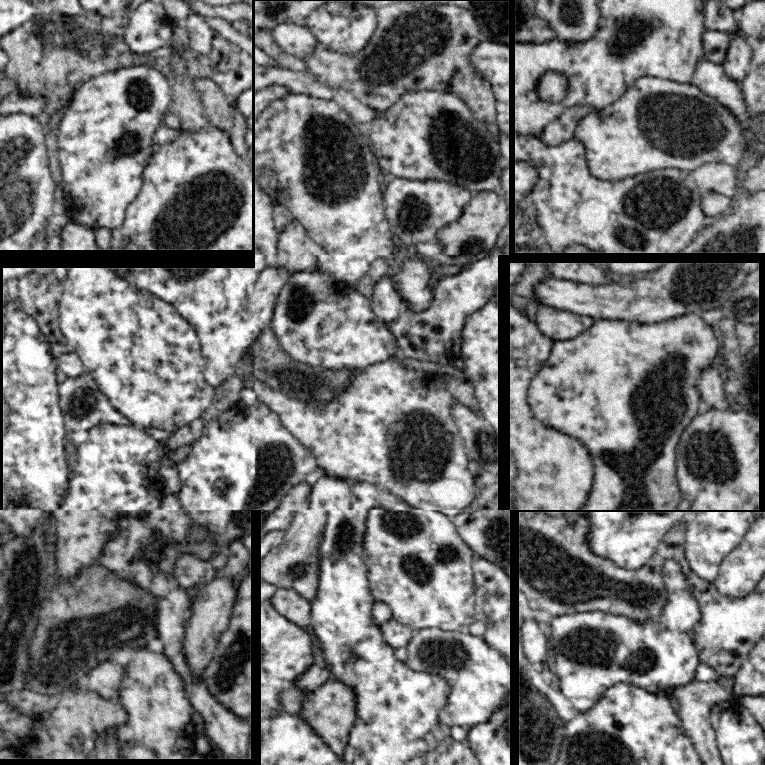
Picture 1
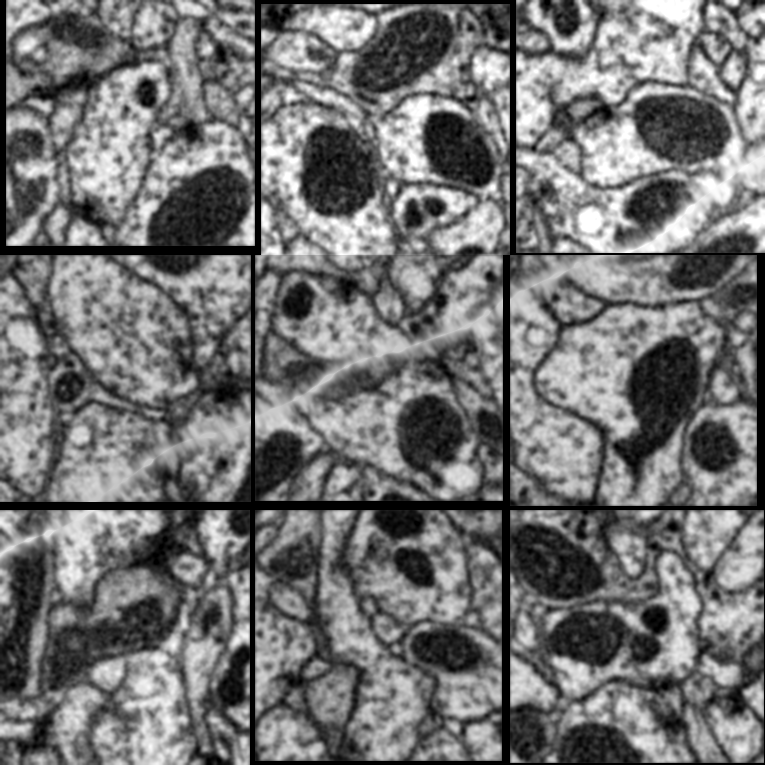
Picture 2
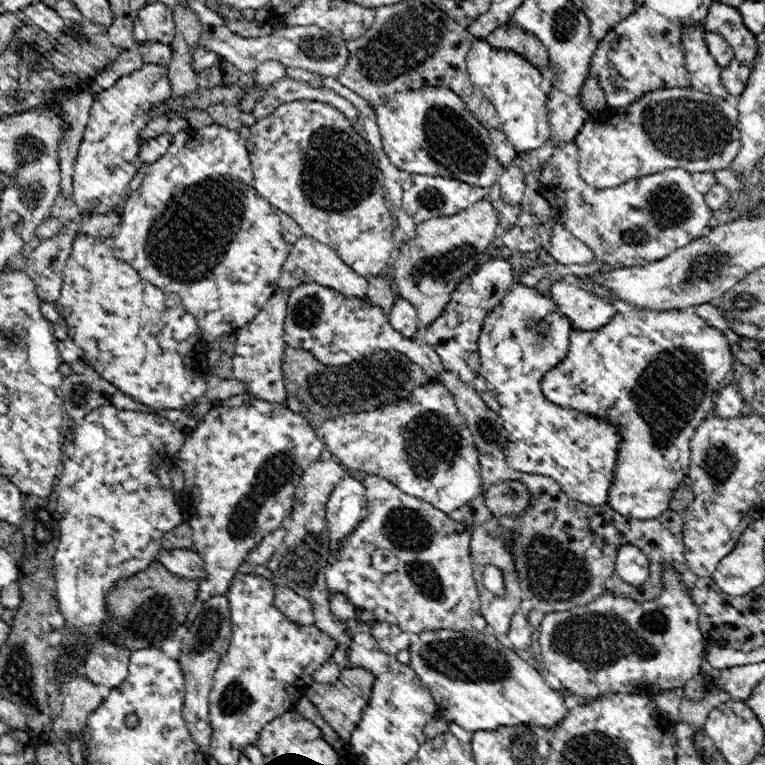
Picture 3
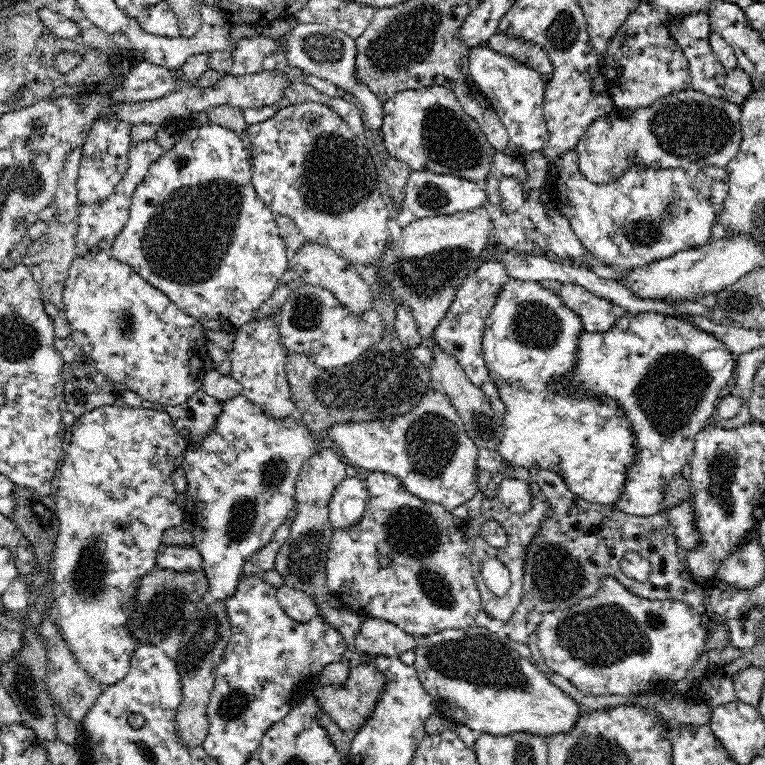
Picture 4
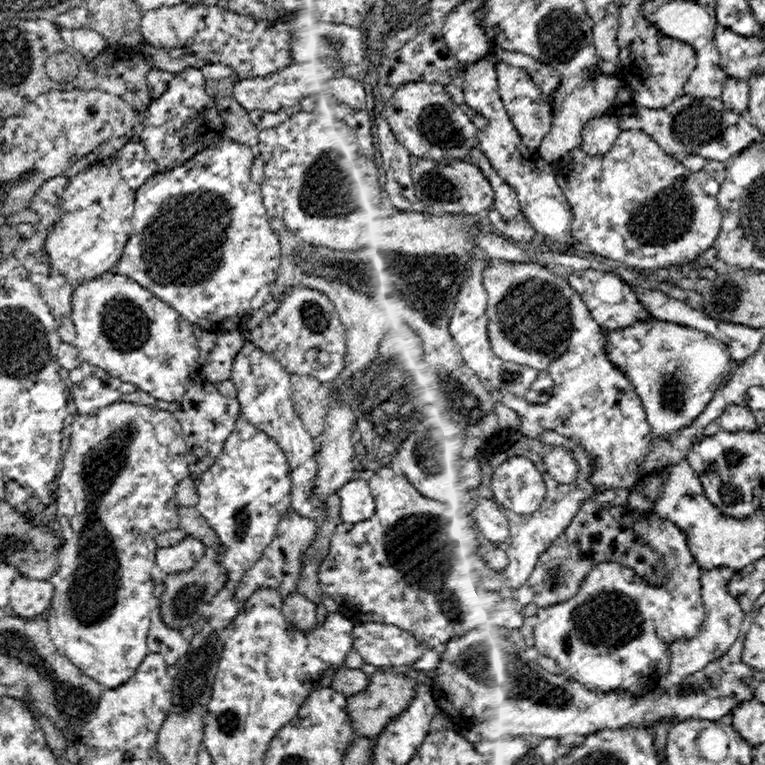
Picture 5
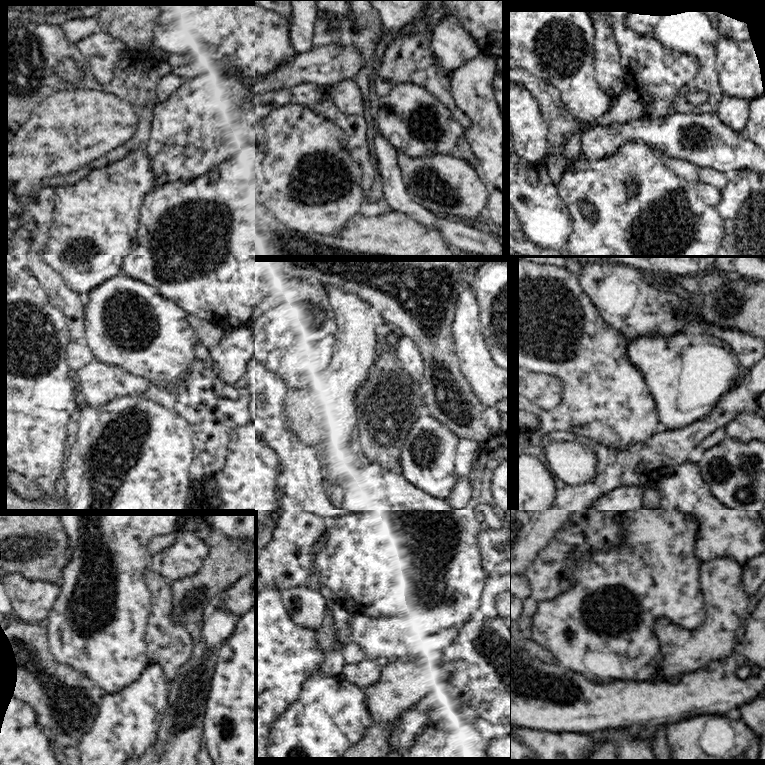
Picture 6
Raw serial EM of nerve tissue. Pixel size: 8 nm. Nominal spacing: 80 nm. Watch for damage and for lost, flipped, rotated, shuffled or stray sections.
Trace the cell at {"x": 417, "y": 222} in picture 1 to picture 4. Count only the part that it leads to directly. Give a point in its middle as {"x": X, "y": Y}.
{"x": 428, "y": 195}

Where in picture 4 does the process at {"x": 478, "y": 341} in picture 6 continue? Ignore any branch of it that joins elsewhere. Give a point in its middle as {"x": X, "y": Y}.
{"x": 461, "y": 333}

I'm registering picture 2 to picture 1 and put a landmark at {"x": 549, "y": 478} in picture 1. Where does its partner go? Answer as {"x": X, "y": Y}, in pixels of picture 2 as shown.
{"x": 553, "y": 464}

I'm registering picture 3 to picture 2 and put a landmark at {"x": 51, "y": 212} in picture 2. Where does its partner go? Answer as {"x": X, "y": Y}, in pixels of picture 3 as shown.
{"x": 51, "y": 218}

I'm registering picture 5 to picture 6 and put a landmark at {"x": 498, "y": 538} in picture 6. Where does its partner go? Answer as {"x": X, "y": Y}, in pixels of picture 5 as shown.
{"x": 495, "y": 547}

